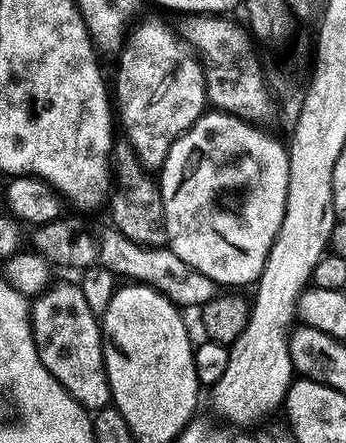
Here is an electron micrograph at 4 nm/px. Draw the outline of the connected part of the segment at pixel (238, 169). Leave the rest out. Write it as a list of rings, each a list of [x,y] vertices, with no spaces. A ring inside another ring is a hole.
[[[207,111],[203,113],[197,123],[190,127],[187,133],[181,133],[176,139],[176,143],[172,143],[160,170],[160,188],[164,203],[164,223],[166,224],[168,247],[173,253],[180,255],[180,259],[184,259],[184,263],[188,263],[188,267],[196,267],[196,271],[200,271],[200,275],[208,275],[208,279],[212,279],[219,287],[253,286],[257,282],[258,276],[264,271],[264,263],[268,259],[268,251],[280,231],[280,223],[284,223],[284,203],[288,195],[288,149],[283,142],[281,145],[272,134],[265,133],[262,129],[265,128],[234,117],[230,113]]]

